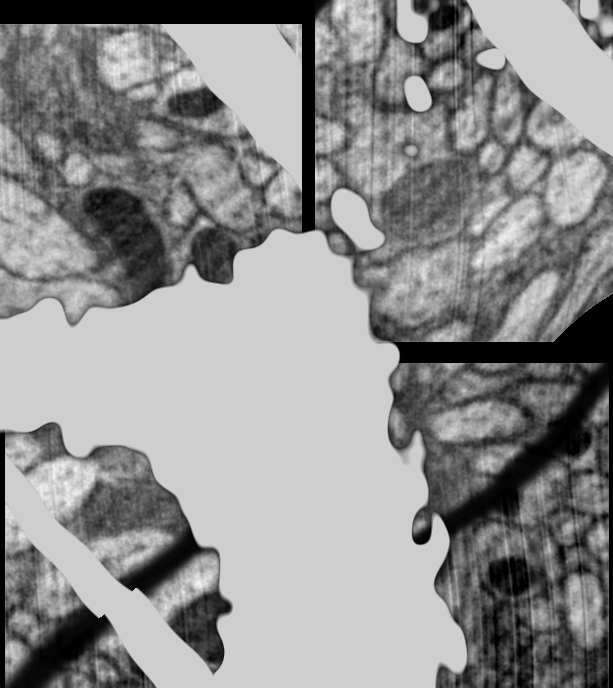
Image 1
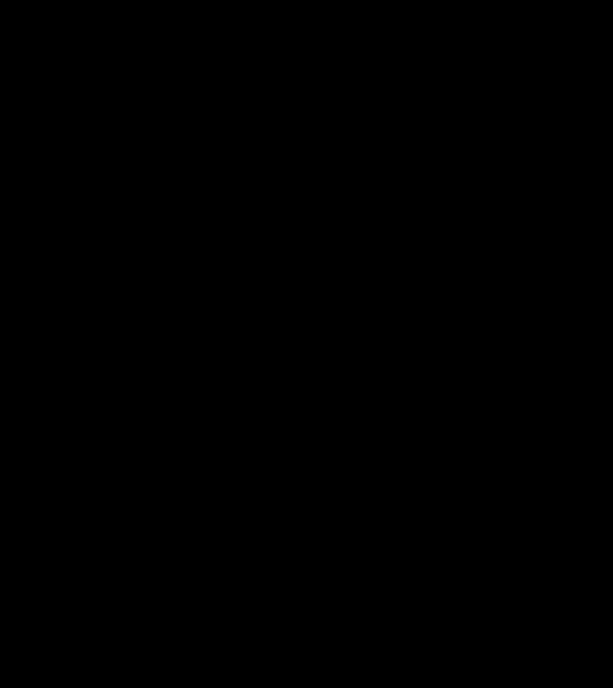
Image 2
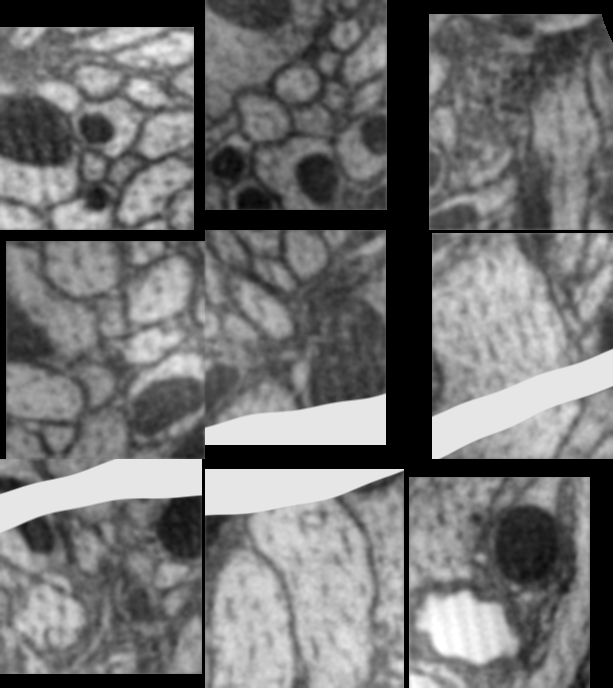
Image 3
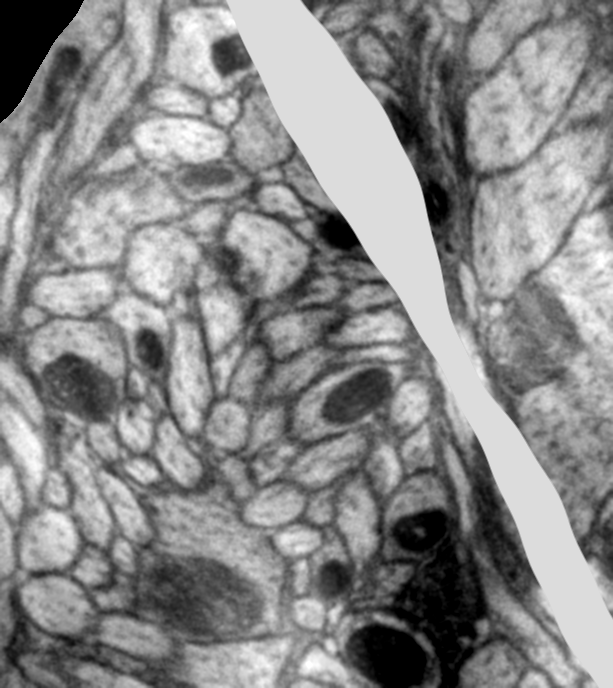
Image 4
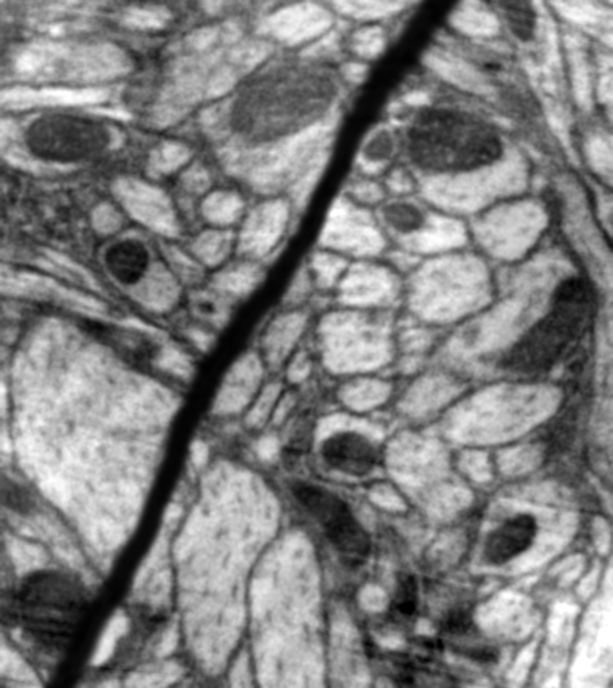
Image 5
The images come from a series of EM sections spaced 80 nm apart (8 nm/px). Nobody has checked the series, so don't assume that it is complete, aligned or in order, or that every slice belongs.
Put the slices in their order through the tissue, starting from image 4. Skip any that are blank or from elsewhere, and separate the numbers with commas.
4, 5, 1, 3

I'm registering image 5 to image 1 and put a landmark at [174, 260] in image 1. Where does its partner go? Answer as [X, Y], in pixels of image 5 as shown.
[327, 481]

